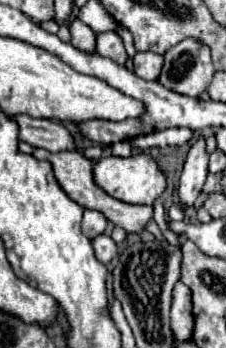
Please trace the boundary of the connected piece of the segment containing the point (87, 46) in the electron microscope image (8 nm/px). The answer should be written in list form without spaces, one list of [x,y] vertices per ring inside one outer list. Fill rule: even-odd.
[[[74,18],[74,20],[70,20],[68,28],[70,28],[70,36],[72,36],[72,40],[70,40],[72,46],[76,46],[78,50],[84,50],[84,52],[96,50],[96,34],[92,32],[90,26],[86,26],[82,20]]]

